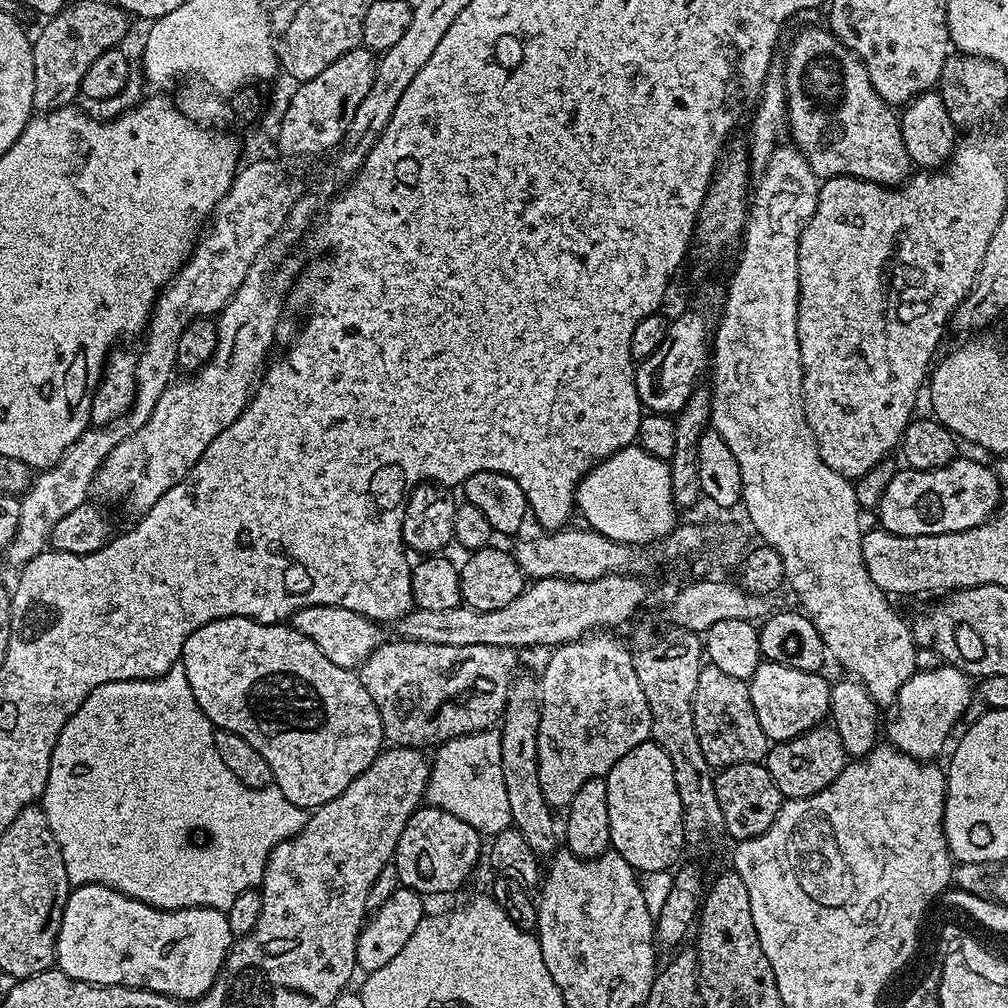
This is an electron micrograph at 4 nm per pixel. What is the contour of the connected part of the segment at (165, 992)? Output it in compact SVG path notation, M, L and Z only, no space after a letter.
M81 884L73 887L68 894L68 901L62 910L62 922L58 930L56 939L56 963L55 967L59 971L65 972L70 978L81 980L87 984L117 984L123 988L145 988L147 992L157 992L163 996L172 996L175 1000L197 1000L200 996L205 996L214 986L222 966L226 962L228 952L234 943L234 937L230 930L230 922L227 915L219 908L179 908L178 910L162 910L150 906L141 900L130 898L126 894L117 892L114 888L107 888L101 884Z

